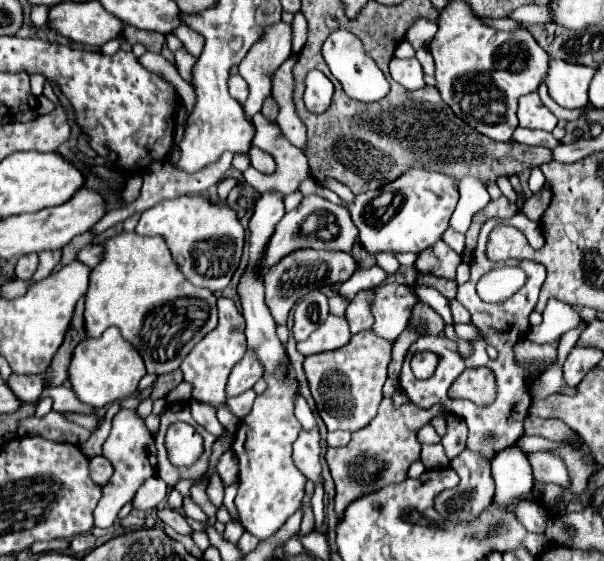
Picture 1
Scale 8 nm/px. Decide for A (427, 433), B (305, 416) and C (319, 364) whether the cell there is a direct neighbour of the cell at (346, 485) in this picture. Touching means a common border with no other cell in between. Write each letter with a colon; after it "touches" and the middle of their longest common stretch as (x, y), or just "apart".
A: touches (418, 432)
B: apart
C: touches (371, 419)

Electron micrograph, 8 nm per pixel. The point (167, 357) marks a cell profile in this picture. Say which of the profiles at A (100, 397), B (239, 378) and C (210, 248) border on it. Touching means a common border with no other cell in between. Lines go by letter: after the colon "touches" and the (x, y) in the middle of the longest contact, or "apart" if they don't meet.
A: touches (126, 341)
B: apart
C: touches (175, 263)

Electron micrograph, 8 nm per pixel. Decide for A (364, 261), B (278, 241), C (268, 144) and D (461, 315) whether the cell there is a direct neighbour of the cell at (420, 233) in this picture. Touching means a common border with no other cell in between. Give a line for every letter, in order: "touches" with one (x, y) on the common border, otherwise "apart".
A: touches (364, 249)
B: touches (336, 205)
C: touches (302, 180)
D: apart

